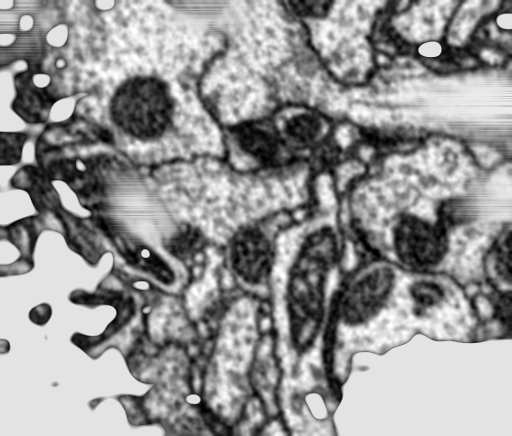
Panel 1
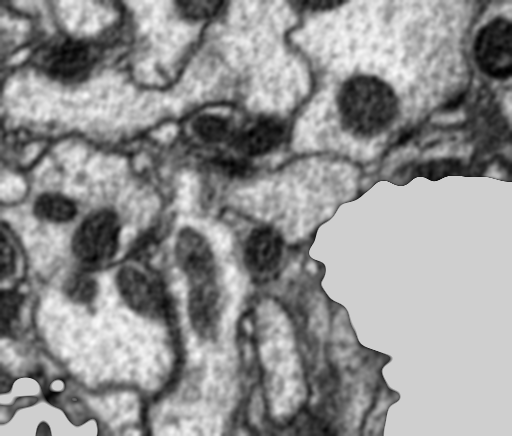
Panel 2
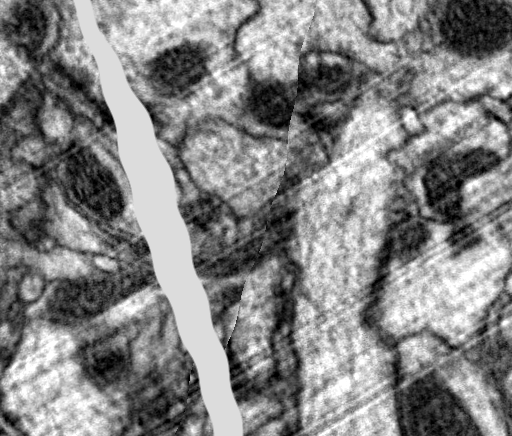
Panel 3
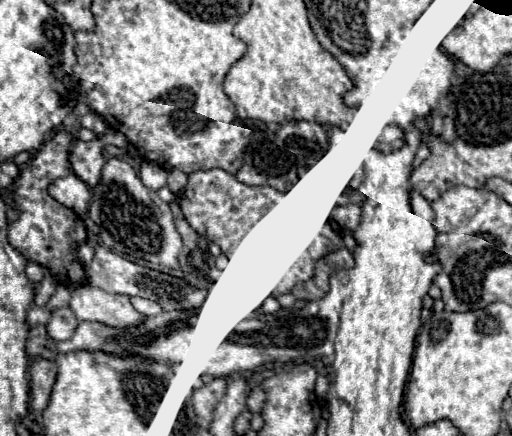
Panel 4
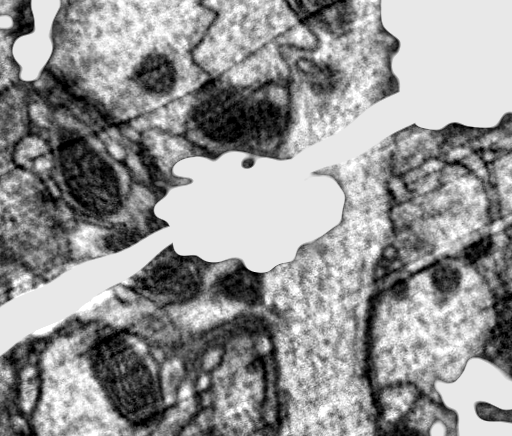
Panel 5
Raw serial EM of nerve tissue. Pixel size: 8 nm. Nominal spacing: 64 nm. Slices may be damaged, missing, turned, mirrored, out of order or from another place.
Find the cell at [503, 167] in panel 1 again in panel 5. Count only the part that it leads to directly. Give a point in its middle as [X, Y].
[499, 241]

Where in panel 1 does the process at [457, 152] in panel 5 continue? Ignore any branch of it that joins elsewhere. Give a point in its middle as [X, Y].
[487, 156]

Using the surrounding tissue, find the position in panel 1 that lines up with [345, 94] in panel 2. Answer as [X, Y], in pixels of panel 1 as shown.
[166, 94]

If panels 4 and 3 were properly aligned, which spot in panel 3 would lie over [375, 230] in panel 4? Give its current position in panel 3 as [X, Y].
[349, 128]

